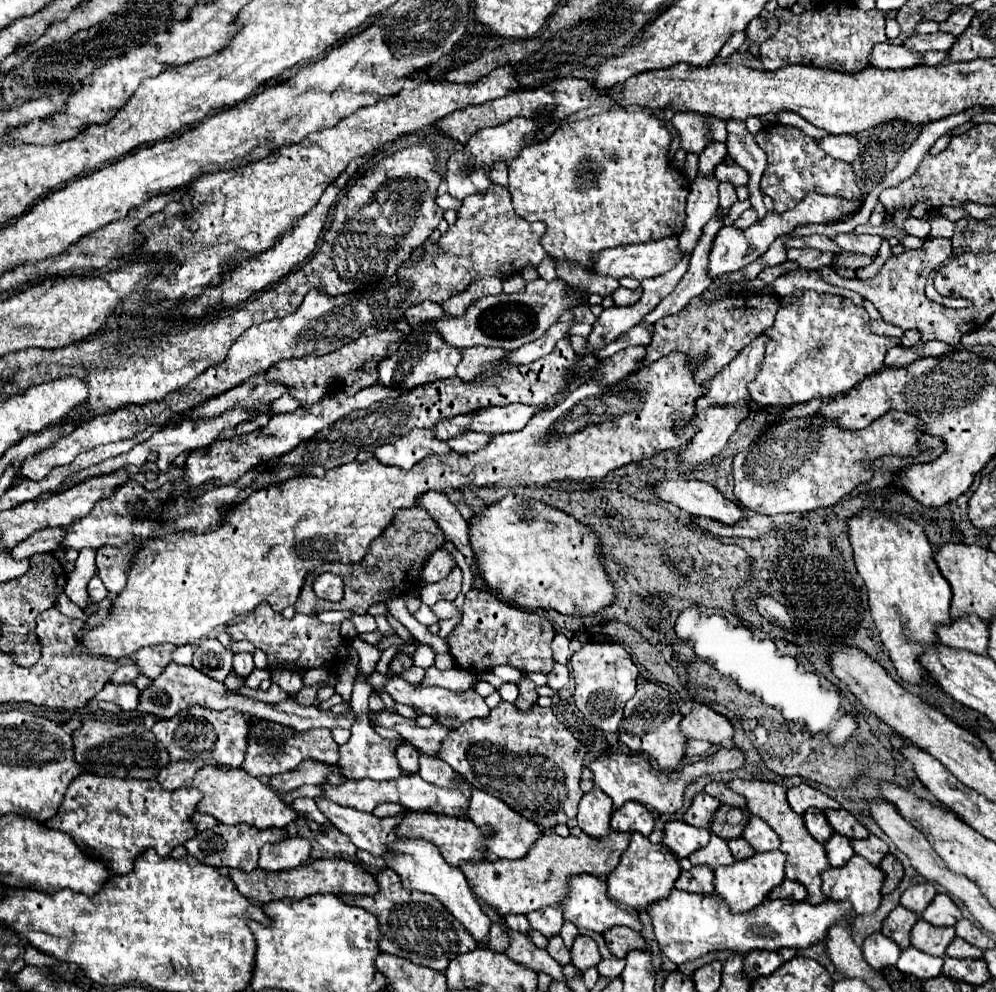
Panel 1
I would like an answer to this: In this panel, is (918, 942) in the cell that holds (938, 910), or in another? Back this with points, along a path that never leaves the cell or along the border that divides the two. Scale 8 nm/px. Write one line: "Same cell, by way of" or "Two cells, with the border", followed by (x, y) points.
Two cells, with the border (921, 917), (924, 920), (926, 920), (926, 922), (929, 922), (934, 926), (954, 927)

